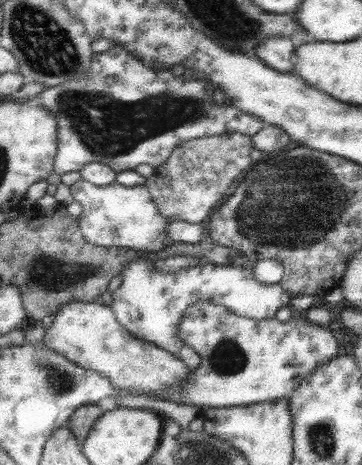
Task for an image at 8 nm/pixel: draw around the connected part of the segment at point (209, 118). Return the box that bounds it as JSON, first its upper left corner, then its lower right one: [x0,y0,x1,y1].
[39,45,264,176]

